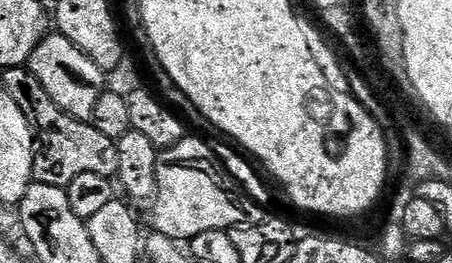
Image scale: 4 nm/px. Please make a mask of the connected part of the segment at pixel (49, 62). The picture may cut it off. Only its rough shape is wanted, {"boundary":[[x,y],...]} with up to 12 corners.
{"boundary":[[49,32],[27,69],[46,96],[83,122],[106,72],[67,34]]}

